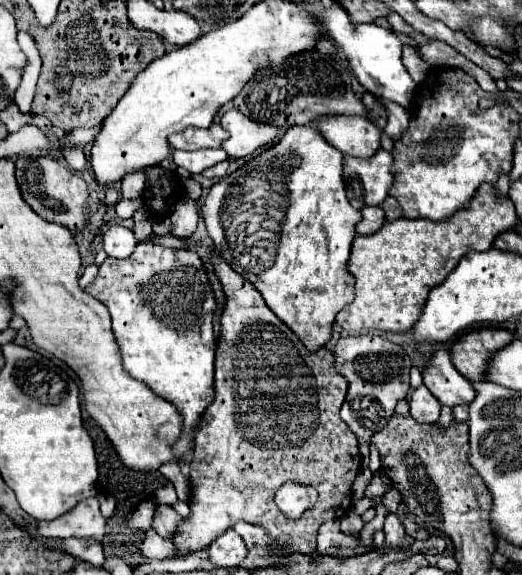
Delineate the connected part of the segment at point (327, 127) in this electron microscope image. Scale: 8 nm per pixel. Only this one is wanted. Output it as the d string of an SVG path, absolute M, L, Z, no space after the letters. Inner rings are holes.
M362 116L320 118L316 122L320 134L348 156L372 158L380 150L382 130Z

